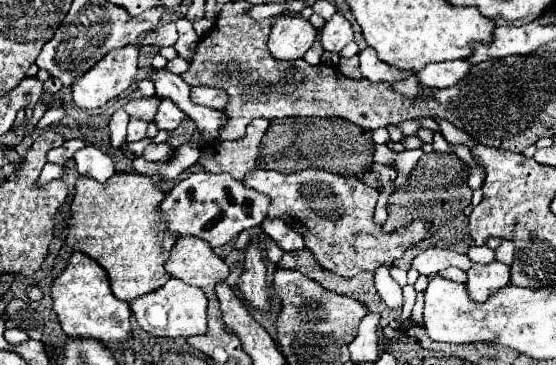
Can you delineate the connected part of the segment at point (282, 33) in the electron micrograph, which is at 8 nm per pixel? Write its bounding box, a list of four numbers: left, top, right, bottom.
[268,16,316,60]

